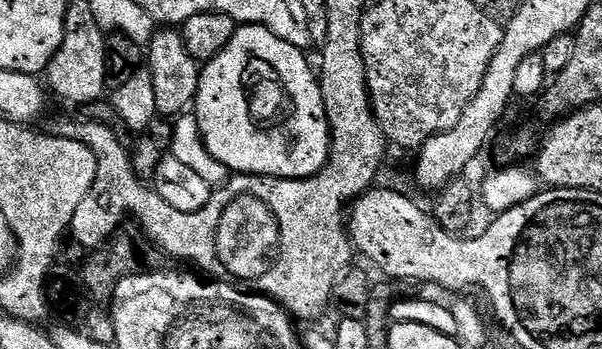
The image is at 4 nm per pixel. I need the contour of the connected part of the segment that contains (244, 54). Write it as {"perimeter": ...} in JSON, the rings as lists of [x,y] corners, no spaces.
{"perimeter":[[[245,23],[243,26],[237,27],[234,38],[230,38],[230,46],[226,46],[226,50],[222,50],[222,54],[218,54],[218,58],[203,65],[200,73],[200,85],[194,101],[194,115],[200,127],[206,150],[210,150],[210,154],[214,158],[218,158],[218,162],[222,162],[222,166],[226,166],[229,173],[245,176],[277,176],[283,180],[305,180],[311,176],[317,176],[328,164],[328,155],[332,149],[332,133],[328,115],[324,109],[320,81],[313,65],[312,68],[308,65],[308,60],[304,55],[305,53],[301,49],[294,47],[283,35],[275,36],[268,26]]]}

